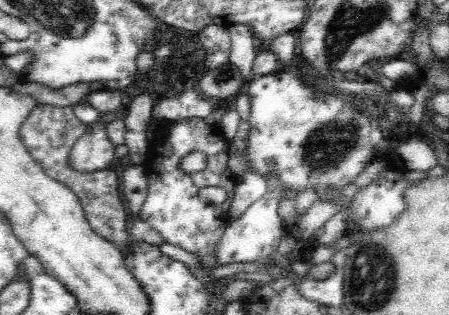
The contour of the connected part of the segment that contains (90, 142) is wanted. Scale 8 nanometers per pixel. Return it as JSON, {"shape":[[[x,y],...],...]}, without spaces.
{"shape":[[[95,120],[74,144],[69,156],[69,164],[82,172],[94,172],[109,167],[115,159],[116,146],[110,141],[108,123]]]}

